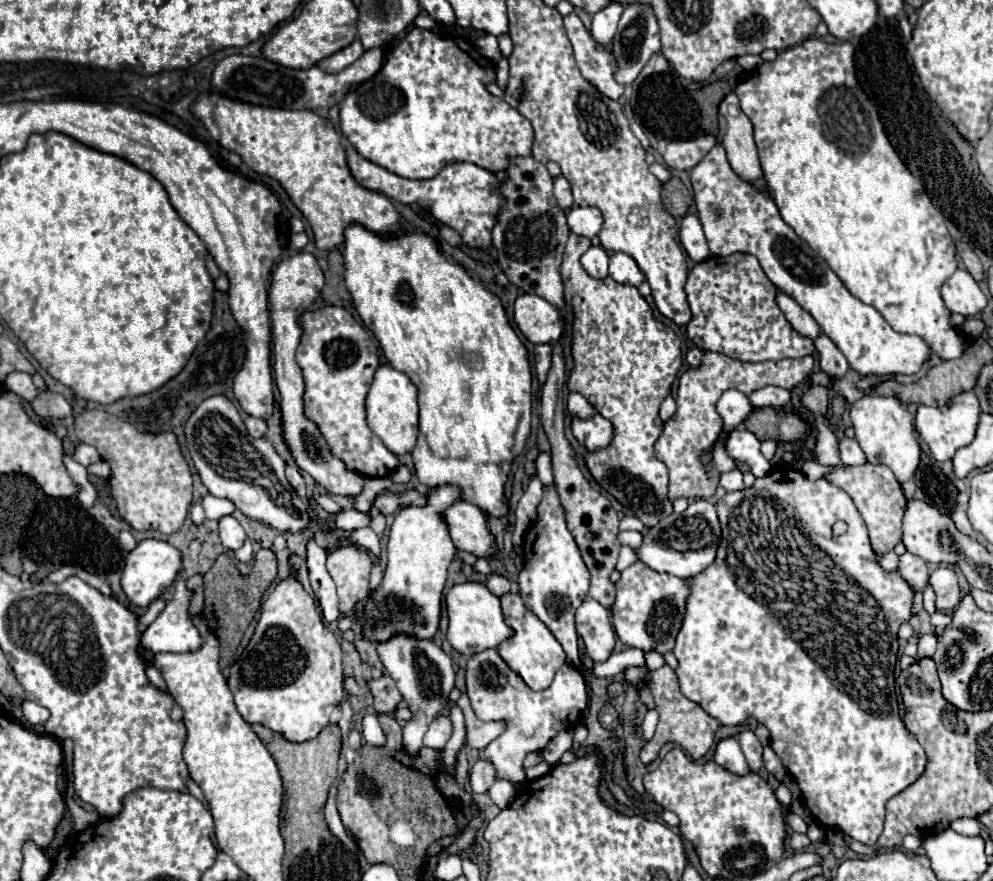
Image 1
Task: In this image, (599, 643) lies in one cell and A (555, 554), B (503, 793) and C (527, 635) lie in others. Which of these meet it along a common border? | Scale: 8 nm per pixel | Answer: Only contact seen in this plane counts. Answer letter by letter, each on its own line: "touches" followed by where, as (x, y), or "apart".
A: touches (574, 619)
B: apart
C: apart

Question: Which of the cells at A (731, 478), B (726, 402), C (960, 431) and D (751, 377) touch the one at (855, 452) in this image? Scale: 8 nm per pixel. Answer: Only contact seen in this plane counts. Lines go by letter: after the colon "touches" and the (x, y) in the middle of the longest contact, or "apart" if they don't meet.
A: apart
B: apart
C: apart
D: apart

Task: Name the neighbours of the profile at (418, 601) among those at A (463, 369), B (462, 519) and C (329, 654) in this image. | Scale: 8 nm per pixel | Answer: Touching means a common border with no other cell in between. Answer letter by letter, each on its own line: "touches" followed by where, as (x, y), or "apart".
A: touches (449, 485)
B: touches (446, 525)
C: apart

